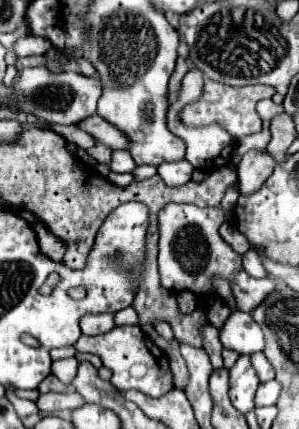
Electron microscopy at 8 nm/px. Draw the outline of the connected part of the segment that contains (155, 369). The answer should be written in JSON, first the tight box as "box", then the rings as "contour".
{"box":[75,326,173,398],"contour":[[[119,326],[99,336],[81,336],[75,344],[77,352],[97,354],[103,366],[113,370],[111,384],[119,390],[139,390],[151,398],[161,398],[169,390],[173,390],[173,374],[169,368],[169,360],[163,350],[159,350],[139,326]]]}

